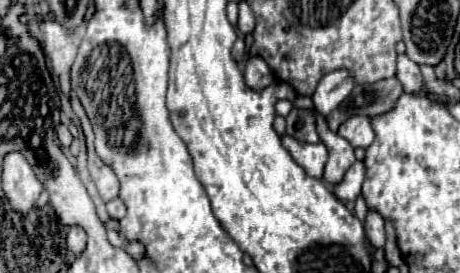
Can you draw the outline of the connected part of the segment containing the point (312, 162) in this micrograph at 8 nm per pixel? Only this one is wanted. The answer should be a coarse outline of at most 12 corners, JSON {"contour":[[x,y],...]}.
{"contour":[[282,136],[284,148],[314,178],[328,158],[322,142]]}

